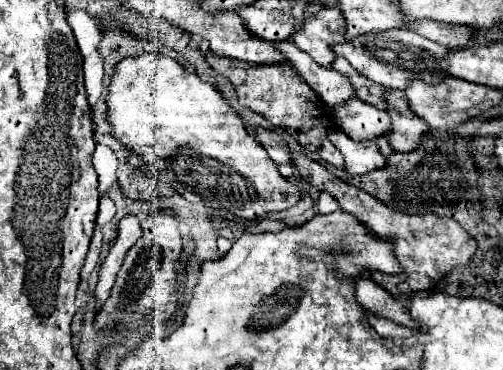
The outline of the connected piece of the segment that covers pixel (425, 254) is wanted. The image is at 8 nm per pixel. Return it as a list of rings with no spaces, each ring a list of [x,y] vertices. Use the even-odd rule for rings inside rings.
[[[321,178],[321,190],[329,192],[333,198],[337,198],[339,206],[343,212],[357,216],[367,228],[371,228],[377,236],[385,236],[385,234],[393,234],[403,238],[411,245],[411,261],[408,265],[411,266],[411,274],[401,274],[401,276],[385,276],[385,274],[377,274],[373,272],[373,280],[389,290],[393,296],[411,296],[413,290],[427,290],[431,288],[433,282],[437,282],[441,276],[447,276],[453,268],[459,266],[467,266],[471,256],[477,250],[477,242],[475,238],[471,238],[453,218],[437,218],[437,216],[425,216],[425,218],[417,218],[417,216],[403,216],[399,212],[389,210],[385,204],[381,204],[375,196],[369,196],[367,192],[361,192],[361,188],[355,188],[339,178]],[[407,282],[413,288],[407,288]]]

